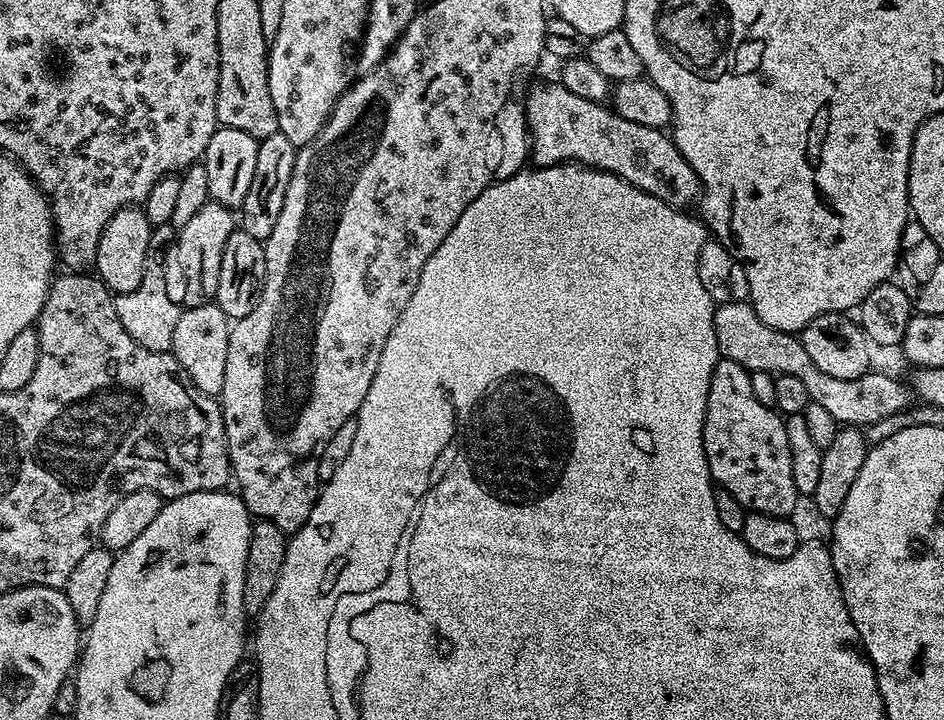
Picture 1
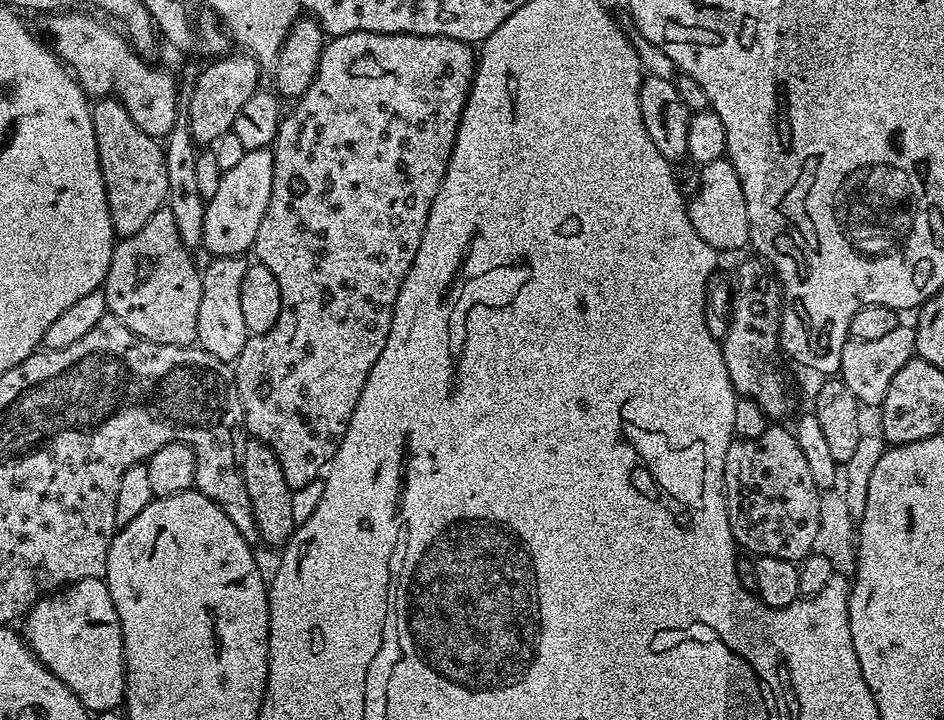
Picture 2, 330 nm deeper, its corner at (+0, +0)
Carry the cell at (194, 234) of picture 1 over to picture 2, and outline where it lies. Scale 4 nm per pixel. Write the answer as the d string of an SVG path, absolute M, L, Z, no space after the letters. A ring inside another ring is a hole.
M253 148L238 166L222 173L218 190L207 197L204 206L204 225L202 226L202 248L213 257L240 256L251 249L256 242L258 226L270 206L270 190L274 186L273 153L268 148Z

